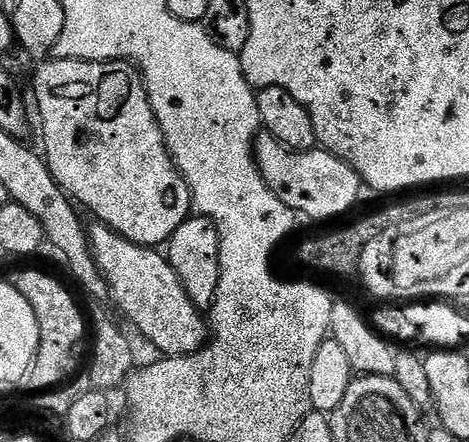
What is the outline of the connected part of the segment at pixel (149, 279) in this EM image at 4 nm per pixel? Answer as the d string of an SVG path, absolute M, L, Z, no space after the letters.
M101 224L91 225L88 233L90 252L106 280L109 297L114 297L123 316L162 353L159 355L167 359L183 358L206 345L207 319L203 311L197 310L192 300L188 300L188 292L184 292L165 253L148 246L137 246Z

